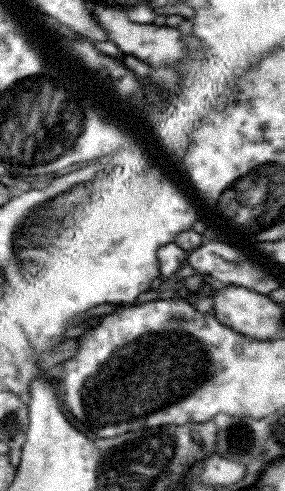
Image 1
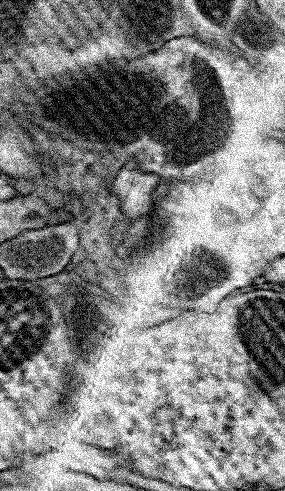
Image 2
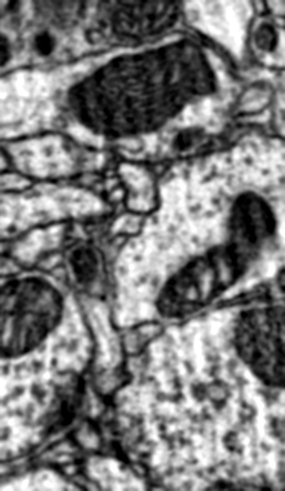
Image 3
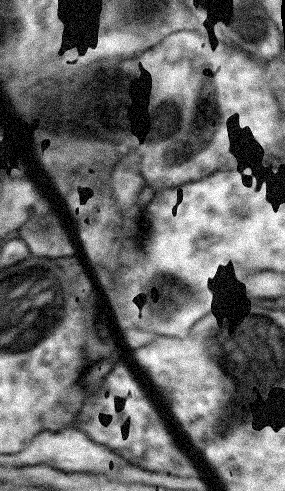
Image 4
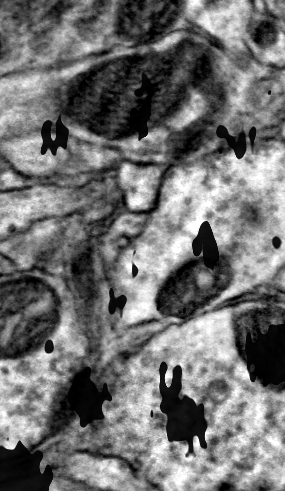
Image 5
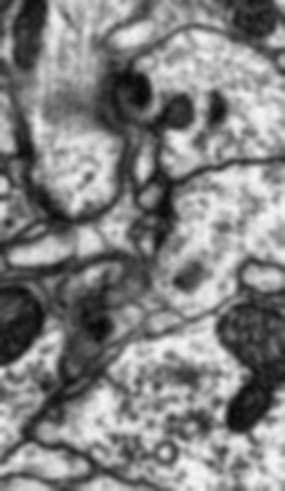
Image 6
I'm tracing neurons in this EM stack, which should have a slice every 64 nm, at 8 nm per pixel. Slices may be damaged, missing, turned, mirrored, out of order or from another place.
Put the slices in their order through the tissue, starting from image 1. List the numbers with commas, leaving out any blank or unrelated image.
1, 3, 5, 2, 4, 6

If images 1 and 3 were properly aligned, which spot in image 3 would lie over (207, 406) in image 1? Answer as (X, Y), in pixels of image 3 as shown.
(84, 66)

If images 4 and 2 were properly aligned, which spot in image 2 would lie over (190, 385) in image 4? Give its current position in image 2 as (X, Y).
(217, 361)

